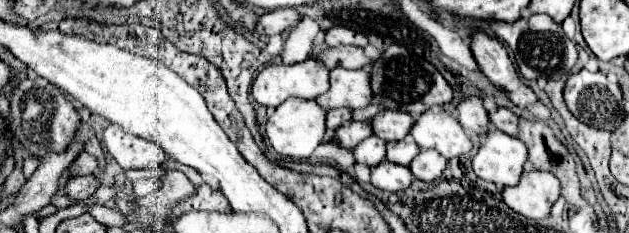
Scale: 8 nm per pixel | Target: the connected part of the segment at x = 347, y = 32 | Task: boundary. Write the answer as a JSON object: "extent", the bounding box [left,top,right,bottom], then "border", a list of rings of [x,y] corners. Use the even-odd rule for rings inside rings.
{"extent":[325,26,367,46],"border":[[[333,26],[327,30],[327,36],[325,36],[325,42],[329,46],[341,46],[341,44],[353,44],[353,46],[367,46],[367,38],[365,34],[359,34],[351,28],[345,28],[345,26]]]}

